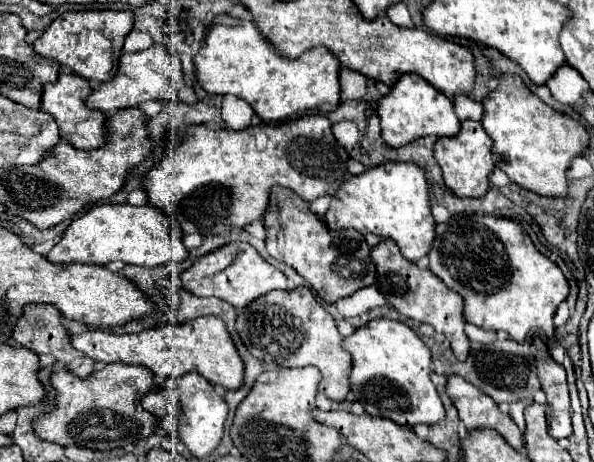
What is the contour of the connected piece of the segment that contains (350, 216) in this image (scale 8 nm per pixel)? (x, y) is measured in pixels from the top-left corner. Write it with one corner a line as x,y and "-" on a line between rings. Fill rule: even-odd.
384,162
372,166
366,172
342,182
332,196
324,222
330,230
354,228
362,234
372,232
382,238
392,238
404,258
422,258
428,254
434,240
434,218
430,214
426,176
412,162

